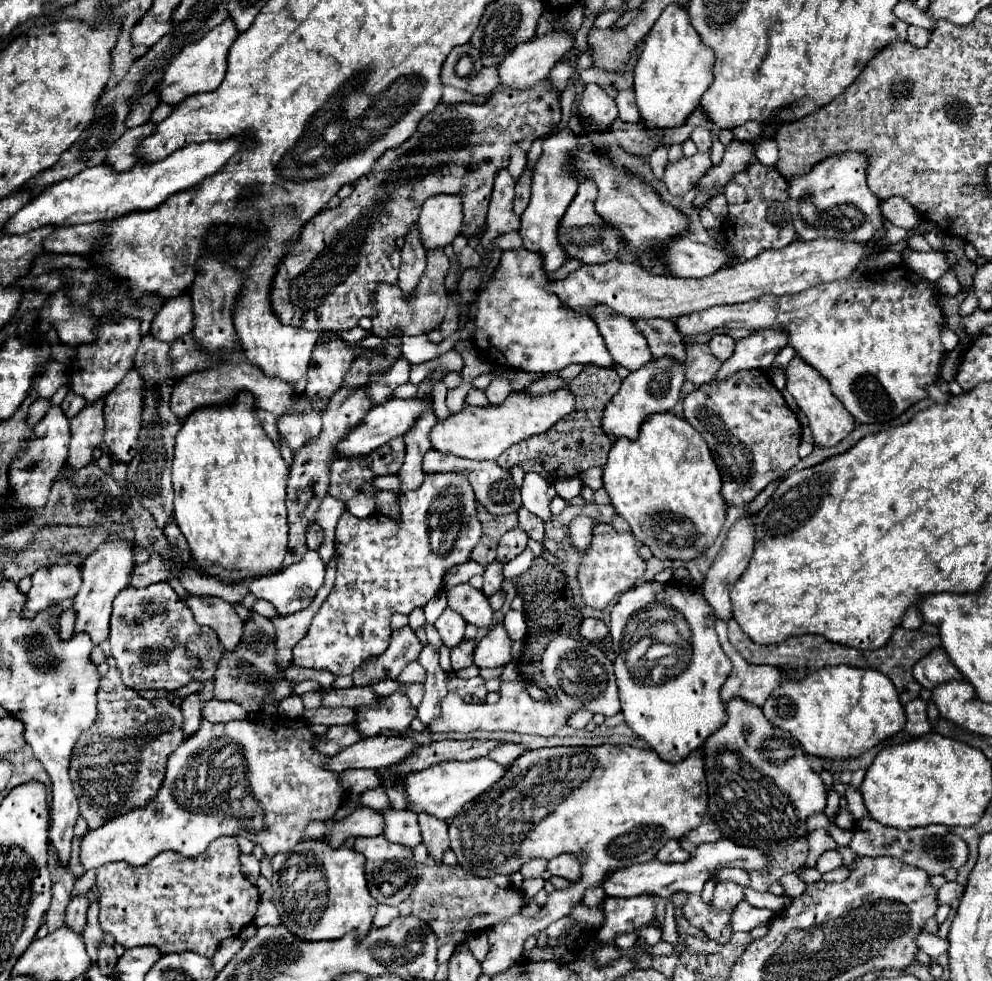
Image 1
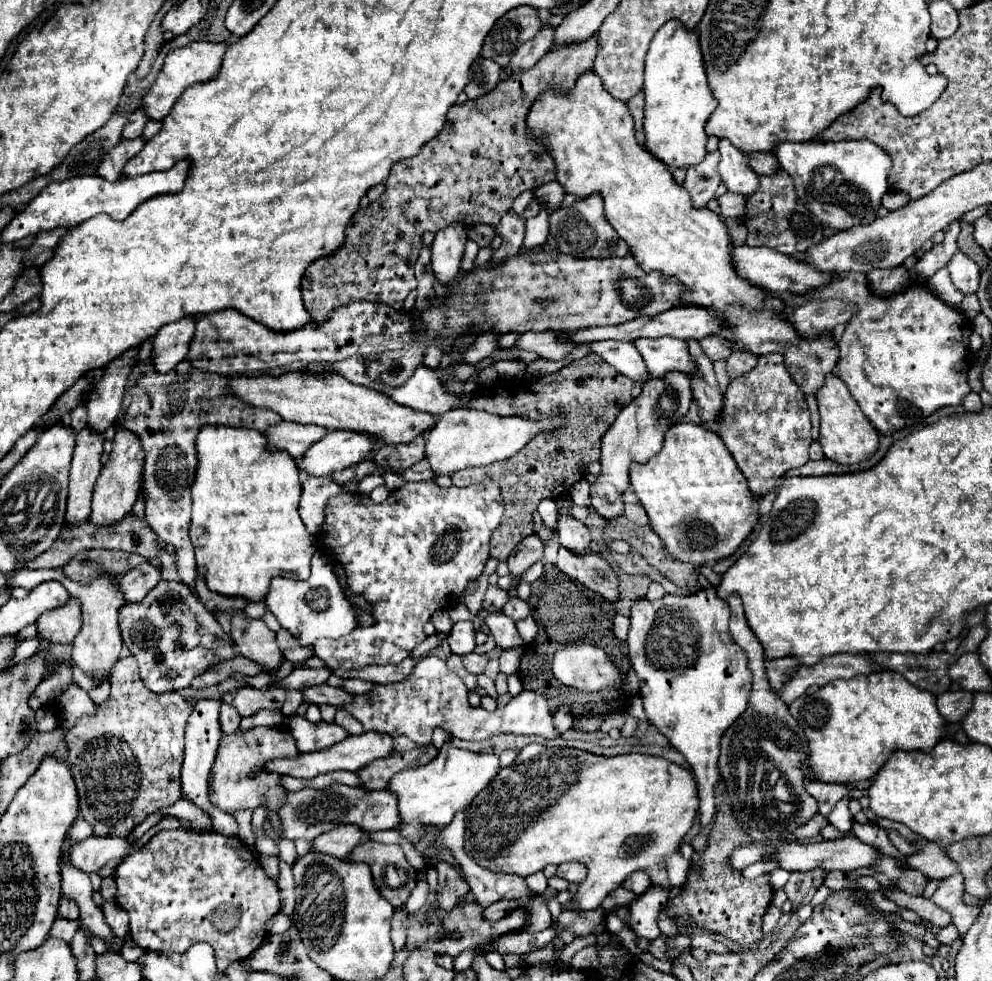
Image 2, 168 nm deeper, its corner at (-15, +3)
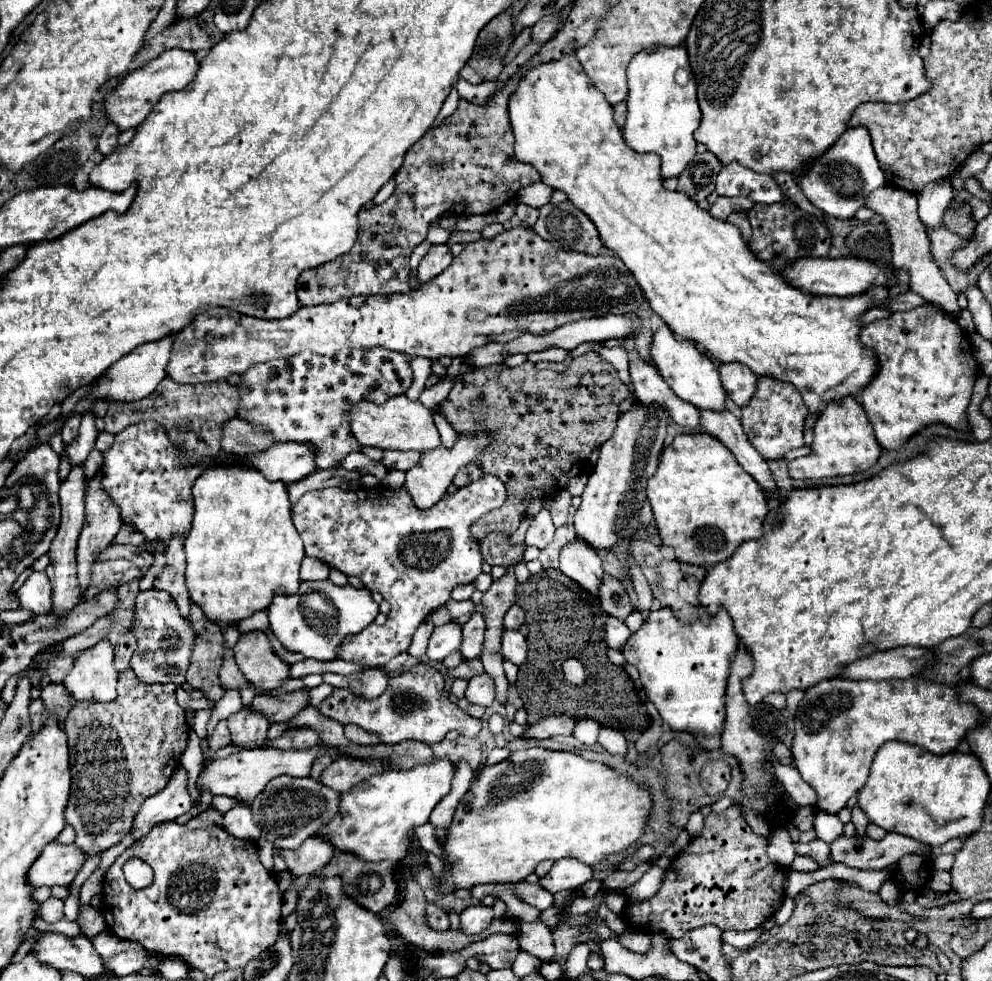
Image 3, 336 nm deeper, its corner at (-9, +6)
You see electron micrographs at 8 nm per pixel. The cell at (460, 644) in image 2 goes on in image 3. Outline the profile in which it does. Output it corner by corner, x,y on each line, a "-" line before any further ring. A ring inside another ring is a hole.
444,624
444,626
434,628
430,642
428,642
426,656
432,662
440,662
450,652
460,650
460,646
462,646
462,626
460,624

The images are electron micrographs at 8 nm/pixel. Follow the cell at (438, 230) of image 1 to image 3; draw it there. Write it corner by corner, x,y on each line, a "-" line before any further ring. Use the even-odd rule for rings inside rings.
448,244
432,246
418,266
418,282
432,280
440,272
444,272
450,266
450,262
452,262
452,254
450,254

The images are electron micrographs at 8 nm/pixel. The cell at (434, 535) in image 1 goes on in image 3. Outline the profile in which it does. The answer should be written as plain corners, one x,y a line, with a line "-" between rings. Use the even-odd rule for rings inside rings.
482,476
480,480
476,480
476,482
460,488
460,490
454,492
454,494
446,494
446,496
444,496
438,504
434,504
430,510
420,510
420,508
416,508
414,502
412,502
412,498
410,498
410,494
406,492
406,488
398,488
398,490
392,490
392,488
386,488
386,486
358,488
358,490
326,488
326,490
318,490
318,492
308,492
308,494
304,494
304,496
292,506
292,522
294,522
296,530
300,532
300,536
302,536
302,540
304,540
304,552
306,552
306,556
318,558
318,560
326,562
330,568
340,570
340,572
346,574
346,576
356,576
356,578
360,578
362,584
364,584
368,590
380,592
380,594
384,596
384,600
390,602
390,606
392,606
392,612
388,614
388,620
386,620
384,626
368,626
368,628
364,628
358,636
348,636
348,638
342,642
342,648
340,648
342,660
346,660
346,662
358,662
358,664
362,664
362,666
374,668
374,666
382,666
384,662
392,660
392,658
398,656
400,652
406,652
408,646
410,646
412,634
416,632
416,628
426,620
426,616
428,616
430,612
434,612
438,606
446,604
446,602
452,598
452,596
450,596
450,594
452,594
452,588
454,588
456,584
474,582
476,576
482,572
482,554
480,554
480,548
478,548
478,540
474,540
474,536
470,534
470,524
472,524
474,520
478,520
480,516
484,516
486,512
492,512
492,510
500,508
500,506
504,504
504,500
506,500
506,488
504,488
504,484
502,484
496,476

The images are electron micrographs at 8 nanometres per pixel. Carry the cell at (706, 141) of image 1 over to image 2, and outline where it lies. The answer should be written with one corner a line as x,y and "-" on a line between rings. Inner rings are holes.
720,139
720,177
726,183
728,191
740,195
752,195
758,187
758,175
748,167
744,153
738,147
732,147
728,139

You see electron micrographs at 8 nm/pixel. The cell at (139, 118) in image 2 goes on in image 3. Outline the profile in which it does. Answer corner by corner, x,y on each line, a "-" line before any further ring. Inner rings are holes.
108,124
102,134
100,134
100,140
98,140
98,152
104,152
104,156
108,156
118,144
116,144
116,136
118,136
118,130
114,124

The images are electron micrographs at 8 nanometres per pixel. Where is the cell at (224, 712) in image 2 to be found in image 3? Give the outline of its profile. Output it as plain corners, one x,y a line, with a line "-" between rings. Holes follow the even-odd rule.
222,720
222,722
218,722
218,726
214,728
214,732
212,732
210,740
208,740
206,760
210,760
216,750
220,750
220,748
224,748
224,746
228,746
228,744
230,744
230,732
228,732
226,720

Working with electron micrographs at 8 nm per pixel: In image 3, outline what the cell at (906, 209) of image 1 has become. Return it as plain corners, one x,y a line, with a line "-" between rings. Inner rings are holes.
882,186
874,192
870,192
870,196
866,198
866,208
870,208
872,212
876,212
882,222
886,222
886,226
890,228
890,240
892,240
892,266
894,268
904,268
910,274
910,290
922,294
928,302
932,302
934,306
942,308
948,314
958,314
958,302
956,302
956,294
952,292
950,284
944,280
942,270
936,266
936,262
932,260
930,254
930,240
922,222
918,216
918,202
916,202
916,194
906,192
902,188
896,186

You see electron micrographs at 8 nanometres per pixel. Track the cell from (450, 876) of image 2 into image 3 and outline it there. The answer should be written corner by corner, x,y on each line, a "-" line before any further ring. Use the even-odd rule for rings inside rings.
428,904
426,906
426,922
430,928
434,930
448,930
450,928
450,920
448,914
444,910
440,910
436,904

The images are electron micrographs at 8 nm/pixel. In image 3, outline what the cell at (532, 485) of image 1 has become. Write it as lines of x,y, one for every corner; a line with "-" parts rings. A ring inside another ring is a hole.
572,540
568,546
564,546
560,554
560,570
562,574
578,582
594,598
598,598
602,576
604,576
602,562
598,554
582,540

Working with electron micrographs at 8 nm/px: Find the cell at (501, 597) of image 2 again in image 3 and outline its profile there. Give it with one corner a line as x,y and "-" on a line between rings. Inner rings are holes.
472,614
472,618
462,626
462,656
466,660
472,660
480,656
482,642
484,642
484,618
480,614

